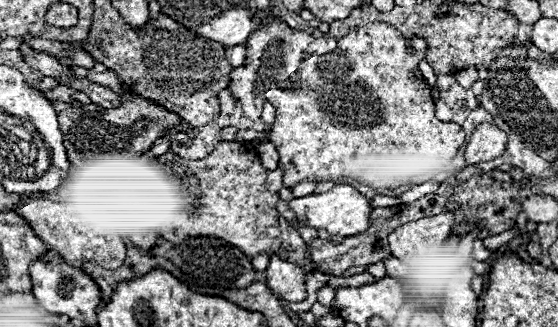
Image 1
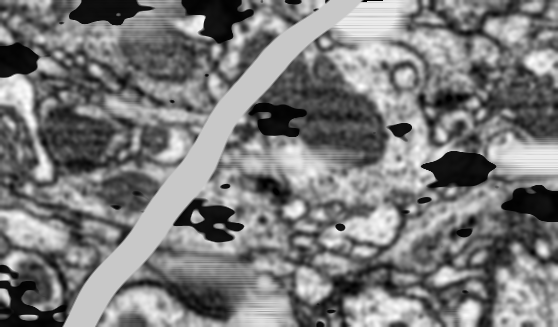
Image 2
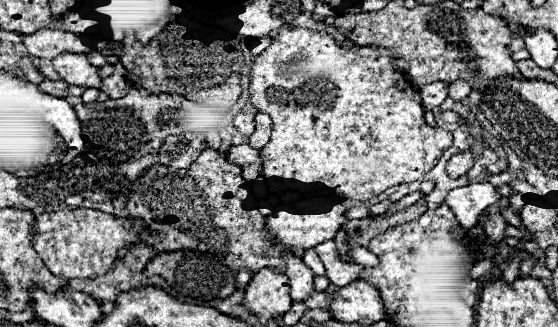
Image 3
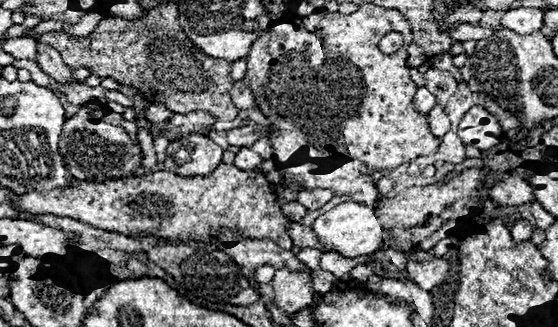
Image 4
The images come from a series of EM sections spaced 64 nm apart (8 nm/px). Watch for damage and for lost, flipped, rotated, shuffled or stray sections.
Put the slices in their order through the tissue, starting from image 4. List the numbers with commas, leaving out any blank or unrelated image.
4, 2, 1, 3

